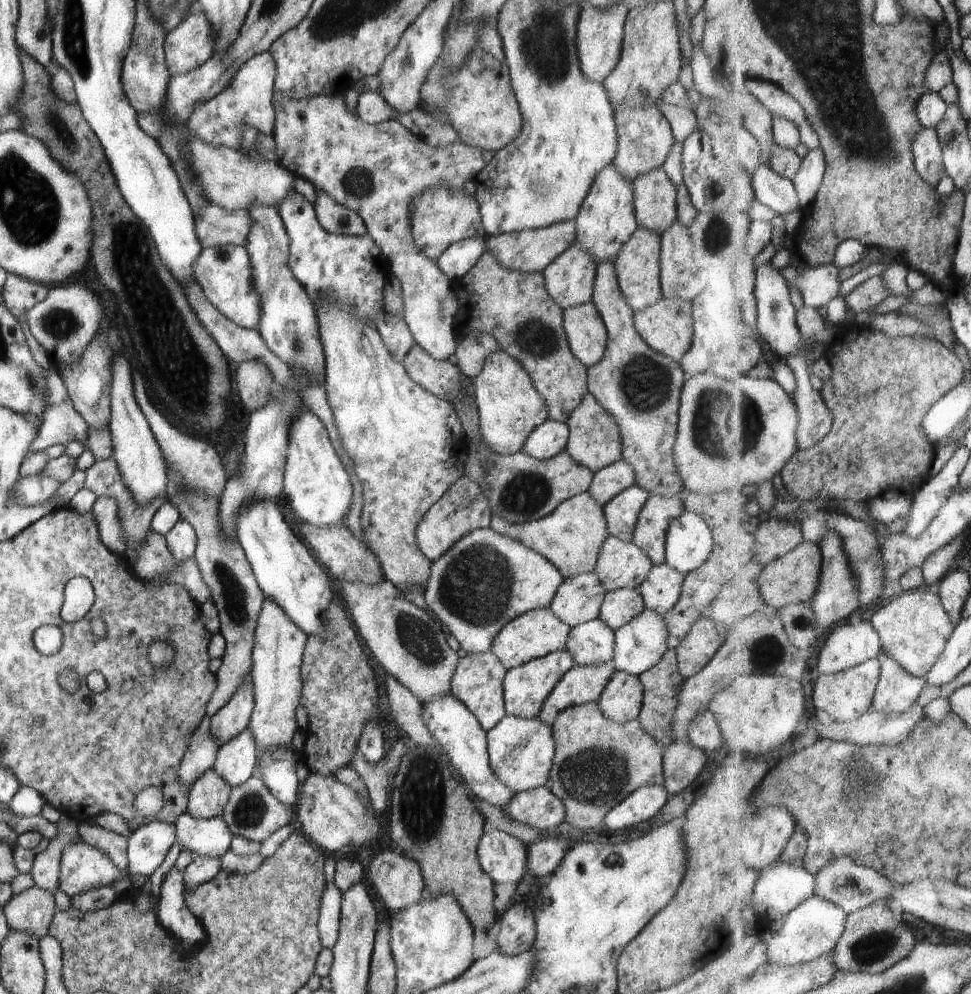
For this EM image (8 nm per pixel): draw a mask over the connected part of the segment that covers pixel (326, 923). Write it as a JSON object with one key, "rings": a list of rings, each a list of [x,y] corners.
{"rings":[[[326,883],[321,894],[318,916],[318,937],[324,948],[332,950],[335,945],[340,927],[340,889],[332,883]]]}

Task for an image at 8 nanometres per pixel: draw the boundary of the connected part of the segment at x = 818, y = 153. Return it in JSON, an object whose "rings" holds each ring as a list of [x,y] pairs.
{"rings":[[[821,146],[810,150],[803,159],[800,172],[793,180],[801,198],[801,206],[805,210],[811,208],[811,204],[817,199],[826,170],[828,170],[828,163],[825,150]]]}

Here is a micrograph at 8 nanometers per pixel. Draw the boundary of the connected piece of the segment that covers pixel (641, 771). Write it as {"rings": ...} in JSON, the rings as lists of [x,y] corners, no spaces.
{"rings":[[[598,703],[581,704],[568,707],[558,714],[551,724],[552,738],[555,742],[555,755],[550,769],[550,790],[565,806],[565,829],[576,834],[576,828],[588,830],[596,828],[606,814],[625,800],[631,792],[644,785],[662,785],[664,749],[642,730],[638,720],[624,724],[612,722],[598,708]]]}

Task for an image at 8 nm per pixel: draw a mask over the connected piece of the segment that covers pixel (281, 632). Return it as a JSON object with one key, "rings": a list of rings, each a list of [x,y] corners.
{"rings":[[[264,599],[255,630],[255,643],[251,654],[251,677],[255,694],[255,707],[248,728],[257,742],[257,754],[266,749],[282,747],[302,758],[291,745],[296,725],[296,708],[300,704],[303,687],[301,666],[307,634],[288,618],[287,614],[270,599]]]}

